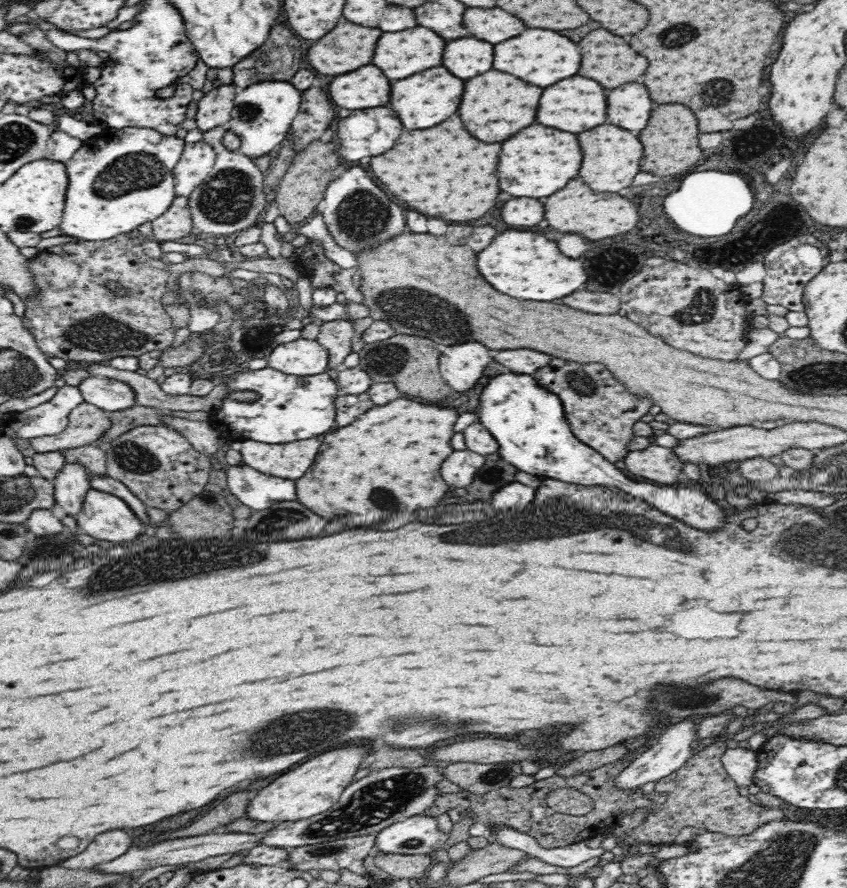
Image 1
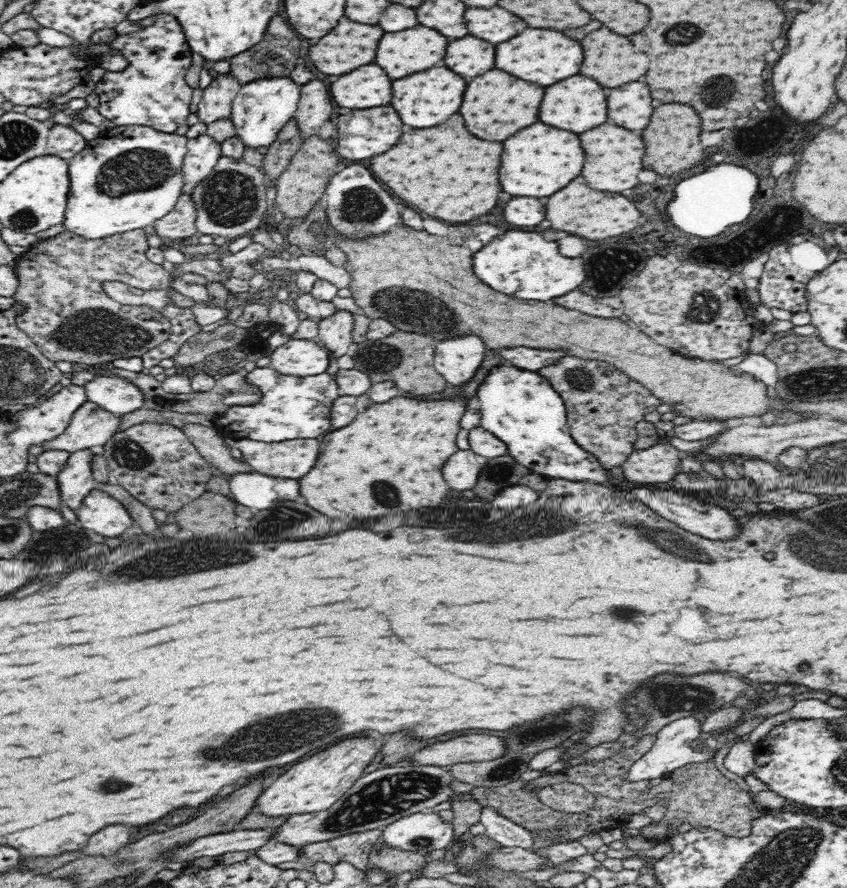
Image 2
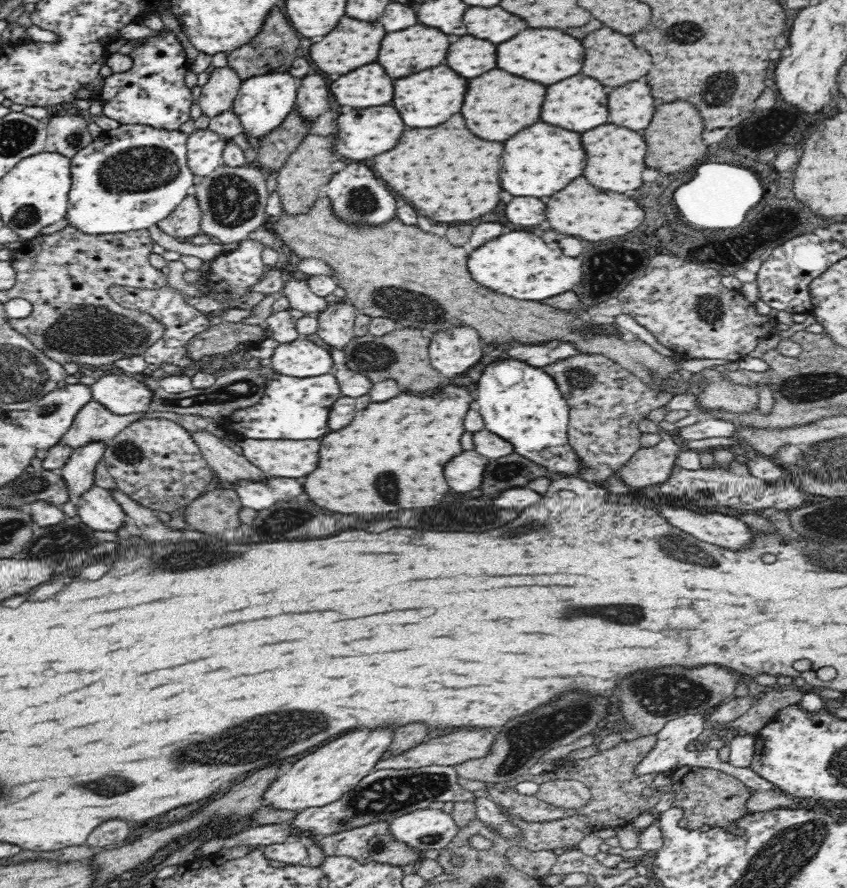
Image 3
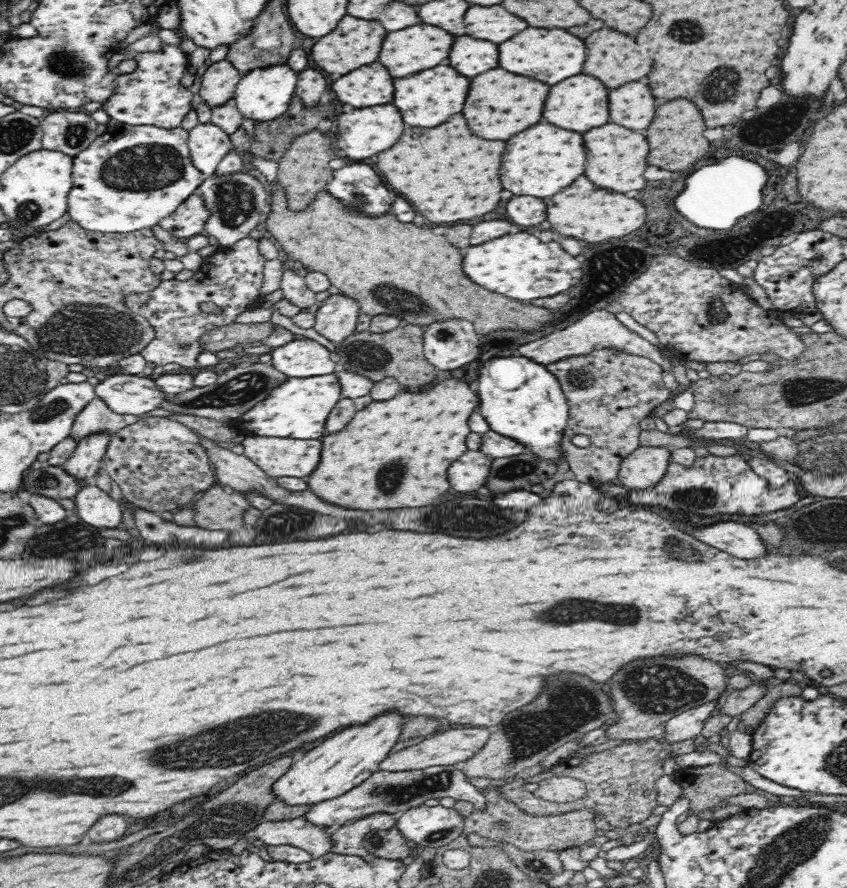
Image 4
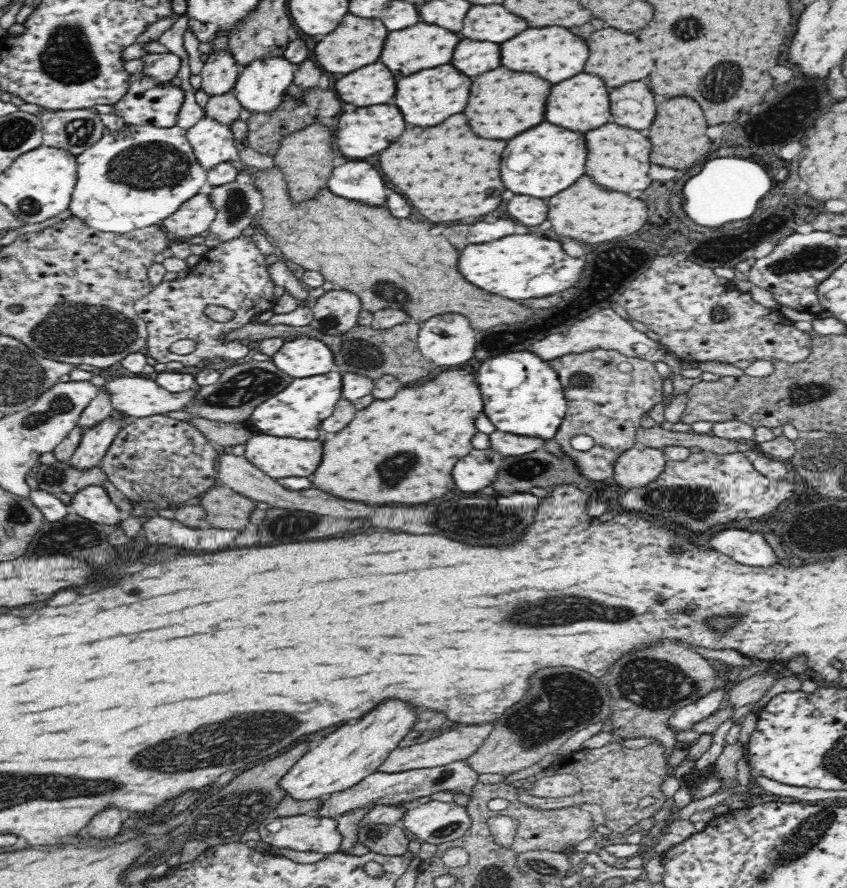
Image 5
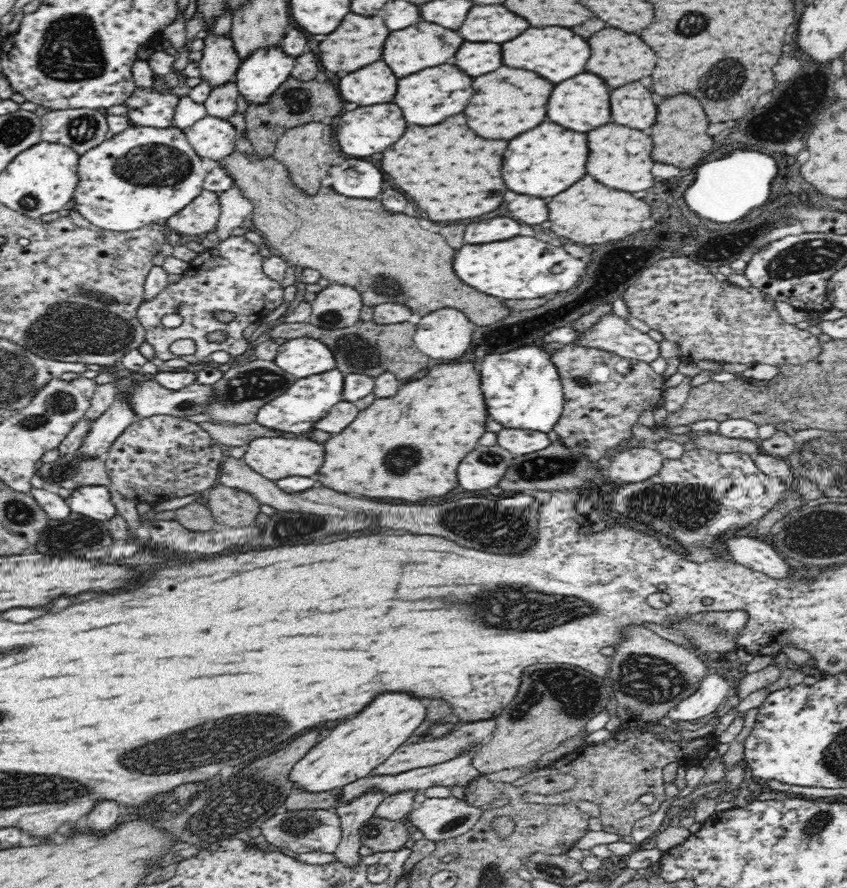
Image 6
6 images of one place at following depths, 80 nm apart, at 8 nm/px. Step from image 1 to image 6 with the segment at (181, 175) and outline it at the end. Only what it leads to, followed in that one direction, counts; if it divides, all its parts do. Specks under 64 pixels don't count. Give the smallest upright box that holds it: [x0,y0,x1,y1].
[184,115,236,160]

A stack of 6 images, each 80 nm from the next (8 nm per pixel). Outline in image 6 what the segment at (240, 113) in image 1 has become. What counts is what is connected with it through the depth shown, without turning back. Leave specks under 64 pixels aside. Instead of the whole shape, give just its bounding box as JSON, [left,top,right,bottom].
[234,43,294,104]

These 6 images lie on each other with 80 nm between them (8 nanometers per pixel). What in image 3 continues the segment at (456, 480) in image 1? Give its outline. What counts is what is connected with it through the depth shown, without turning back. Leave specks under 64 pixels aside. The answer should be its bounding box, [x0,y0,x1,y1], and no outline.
[444,450,488,492]

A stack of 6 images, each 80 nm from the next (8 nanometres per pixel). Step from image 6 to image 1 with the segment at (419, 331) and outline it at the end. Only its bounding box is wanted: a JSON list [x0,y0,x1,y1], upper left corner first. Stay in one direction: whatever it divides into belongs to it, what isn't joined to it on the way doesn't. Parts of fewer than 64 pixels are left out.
[438,342,493,392]

